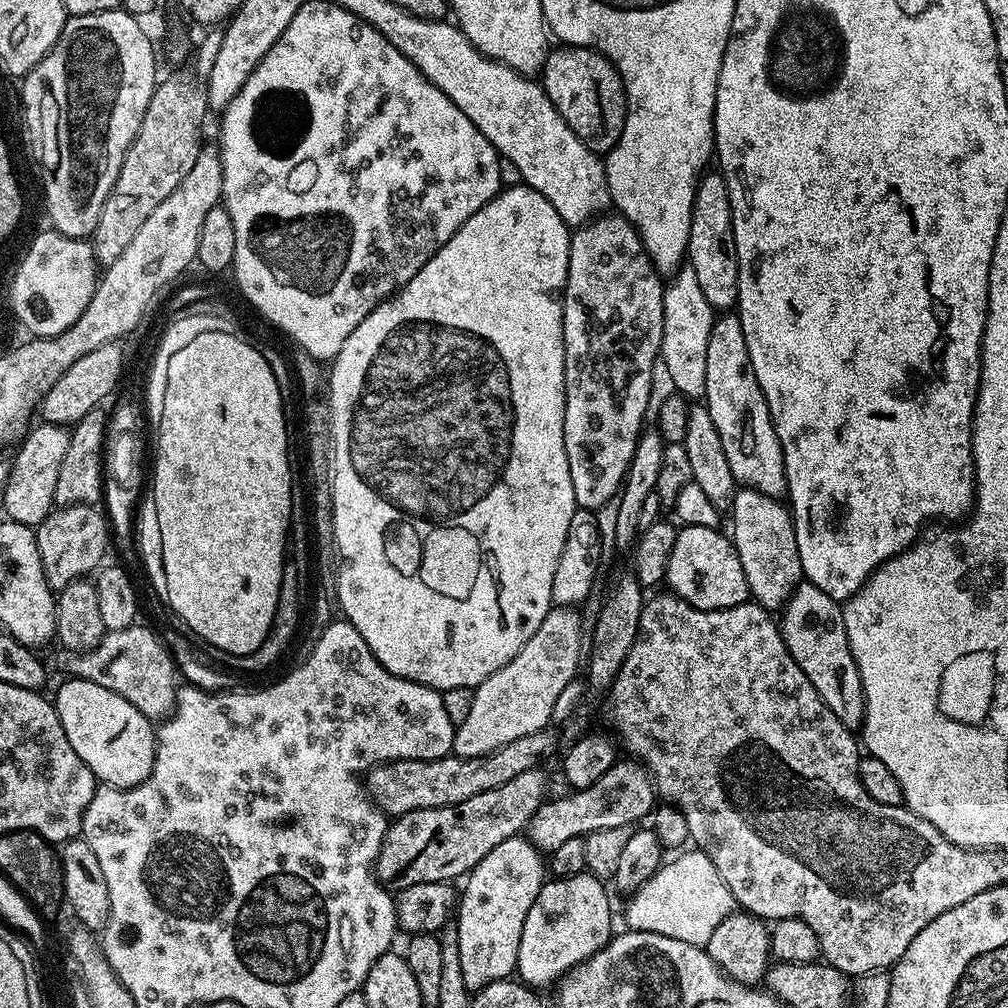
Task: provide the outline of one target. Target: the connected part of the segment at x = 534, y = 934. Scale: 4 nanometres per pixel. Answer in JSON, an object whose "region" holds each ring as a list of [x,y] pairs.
{"region":[[[587,870],[576,876],[549,879],[540,887],[526,922],[522,922],[522,942],[518,942],[516,972],[529,988],[541,990],[559,981],[565,972],[571,972],[608,945],[614,929],[612,904],[604,888],[605,881]]]}

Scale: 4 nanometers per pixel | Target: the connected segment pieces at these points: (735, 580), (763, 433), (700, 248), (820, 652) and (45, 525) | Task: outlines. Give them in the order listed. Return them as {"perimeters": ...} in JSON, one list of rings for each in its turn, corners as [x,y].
{"perimeters":[[[[684,524],[674,538],[674,550],[670,550],[667,587],[678,598],[690,602],[690,606],[698,610],[709,612],[733,608],[745,603],[750,596],[746,574],[742,570],[736,547],[722,533],[723,531],[706,526]]],[[[720,314],[713,319],[710,342],[706,345],[706,386],[702,389],[702,396],[718,437],[722,440],[722,449],[726,452],[737,485],[753,488],[767,496],[783,497],[788,491],[788,479],[784,473],[782,446],[778,442],[762,386],[758,386],[758,378],[754,378],[754,366],[750,366],[750,350],[746,350],[746,334],[742,334],[739,315]]],[[[712,171],[701,176],[696,184],[686,260],[698,277],[698,286],[702,286],[702,294],[706,294],[706,302],[710,302],[712,309],[732,310],[736,308],[738,298],[738,258],[732,229],[732,203],[723,175]]],[[[801,582],[784,603],[778,627],[794,662],[798,662],[802,674],[810,678],[810,686],[818,690],[822,702],[834,710],[838,722],[847,728],[859,729],[864,722],[862,680],[858,678],[858,666],[850,654],[841,601],[830,598],[830,594],[818,590],[818,586]]],[[[89,504],[63,505],[55,509],[37,525],[35,534],[43,573],[49,586],[58,592],[70,582],[93,573],[103,563],[101,560],[110,546],[107,517],[101,509]]]]}

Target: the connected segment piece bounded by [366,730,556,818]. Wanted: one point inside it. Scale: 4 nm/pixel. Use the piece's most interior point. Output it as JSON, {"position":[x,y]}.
{"position":[402,786]}

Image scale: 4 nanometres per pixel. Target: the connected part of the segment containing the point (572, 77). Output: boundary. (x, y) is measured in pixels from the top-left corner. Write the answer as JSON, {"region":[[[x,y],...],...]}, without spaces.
{"region":[[[553,47],[544,59],[542,87],[550,98],[550,102],[554,102],[558,114],[566,118],[566,126],[570,126],[570,130],[574,130],[574,134],[578,134],[581,142],[592,152],[607,154],[618,142],[622,134],[624,119],[628,117],[628,103],[624,93],[624,83],[618,70],[603,54],[594,51],[593,48]]]}

